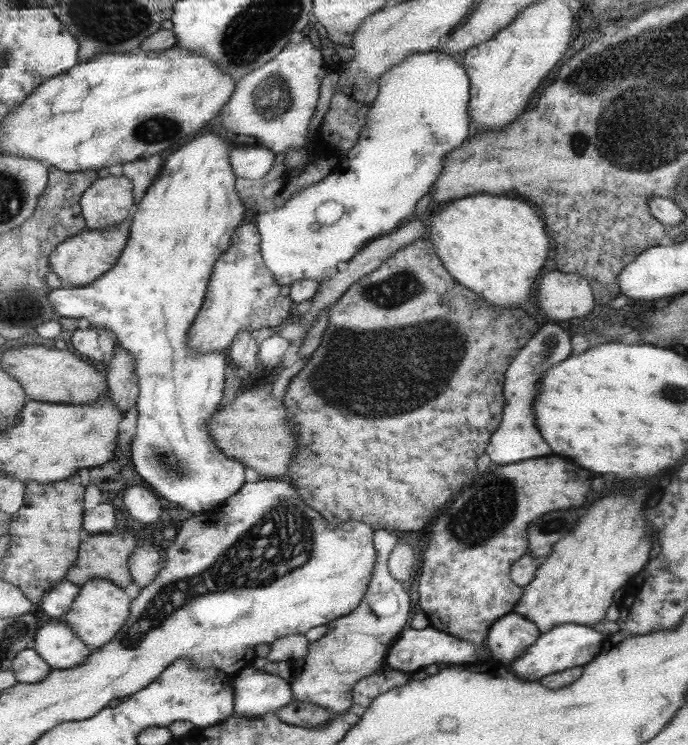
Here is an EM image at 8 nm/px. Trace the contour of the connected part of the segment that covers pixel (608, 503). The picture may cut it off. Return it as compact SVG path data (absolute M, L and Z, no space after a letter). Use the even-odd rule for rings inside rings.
M639 490L631 492L631 496L619 494L619 496L607 496L603 500L597 500L586 513L578 519L576 527L554 544L554 550L547 559L538 566L535 572L535 580L522 588L522 597L514 608L514 613L537 626L537 630L543 634L551 631L557 624L587 624L597 628L593 624L601 622L605 618L605 610L611 604L613 592L629 580L629 576L635 576L645 567L649 558L649 538L654 537L654 532L646 525L643 511L646 506L645 495L639 494Z

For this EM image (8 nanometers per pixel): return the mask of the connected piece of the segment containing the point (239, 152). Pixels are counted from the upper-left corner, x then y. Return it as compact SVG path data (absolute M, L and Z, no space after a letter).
M241 145L232 149L229 156L235 176L258 182L274 165L275 155L262 146Z

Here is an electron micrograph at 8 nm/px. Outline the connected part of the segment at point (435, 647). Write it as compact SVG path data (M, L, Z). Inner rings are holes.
M407 628L402 631L395 640L393 646L389 650L389 654L386 655L386 664L388 668L398 670L399 672L415 672L423 666L429 664L467 664L471 665L471 662L477 660L478 648L459 640L458 637L449 636L449 634L443 634L439 630L433 630L433 628L422 628L422 630L414 630L413 628Z

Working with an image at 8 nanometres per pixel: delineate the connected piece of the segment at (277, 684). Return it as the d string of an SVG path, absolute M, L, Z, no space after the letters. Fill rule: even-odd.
M249 664L233 676L234 715L245 718L257 718L267 712L276 712L284 705L289 705L292 699L290 683L278 676L271 676L262 670L257 670Z

